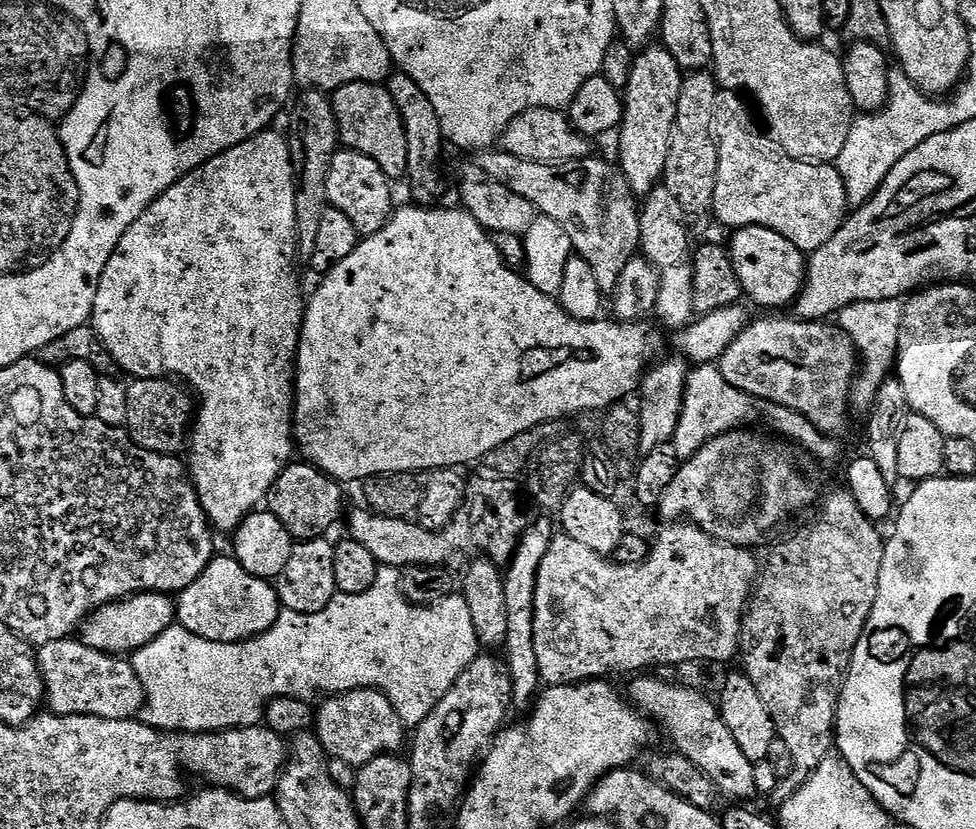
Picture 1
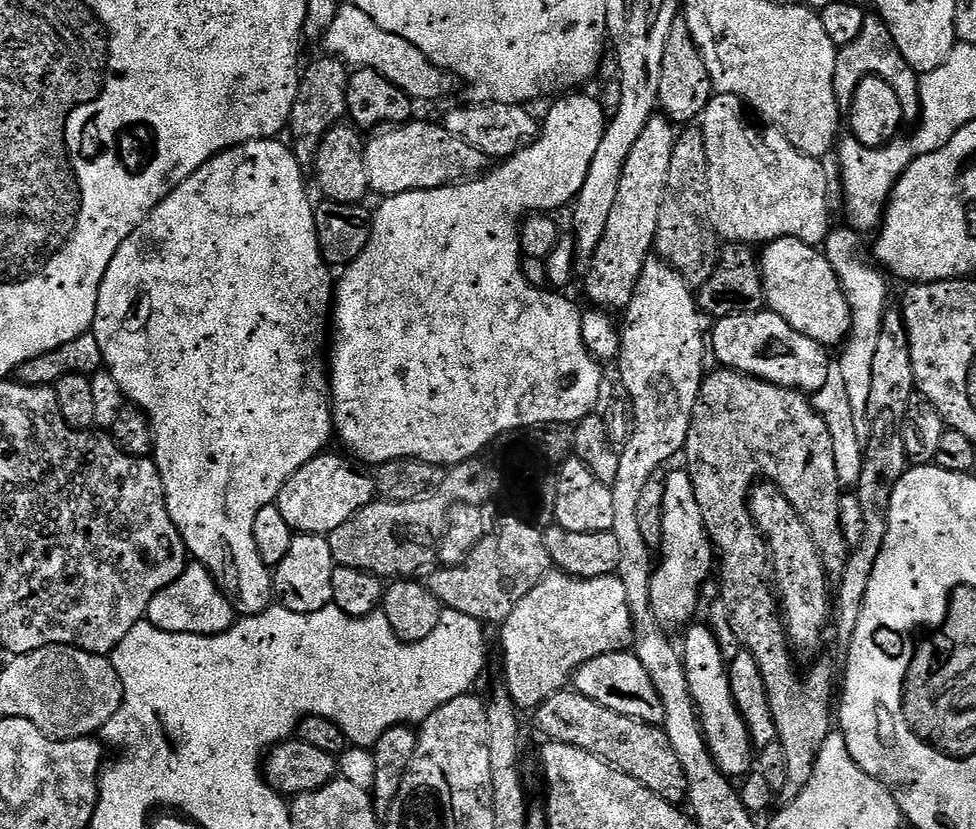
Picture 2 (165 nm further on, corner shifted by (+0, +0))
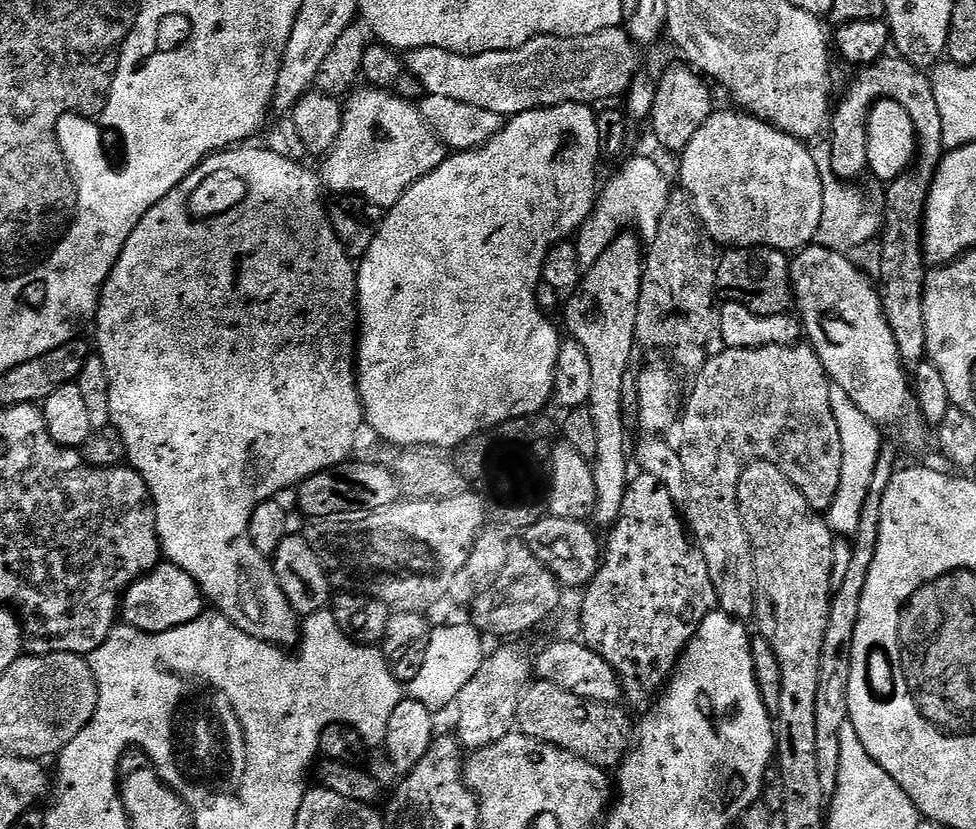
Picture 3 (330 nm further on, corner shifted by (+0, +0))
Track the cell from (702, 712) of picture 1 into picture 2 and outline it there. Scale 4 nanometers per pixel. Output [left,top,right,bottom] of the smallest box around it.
[574,651,664,726]

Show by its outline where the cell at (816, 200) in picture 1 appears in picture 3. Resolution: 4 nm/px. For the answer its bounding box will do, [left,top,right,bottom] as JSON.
[679,110,824,254]

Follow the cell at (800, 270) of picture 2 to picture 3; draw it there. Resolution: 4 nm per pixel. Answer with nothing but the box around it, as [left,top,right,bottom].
[791,246,926,448]

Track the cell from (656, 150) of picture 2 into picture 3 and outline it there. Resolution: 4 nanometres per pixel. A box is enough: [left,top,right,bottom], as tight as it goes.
[563,234,645,526]

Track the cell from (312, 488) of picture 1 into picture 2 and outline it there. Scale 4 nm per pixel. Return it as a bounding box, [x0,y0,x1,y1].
[275,454,377,536]

